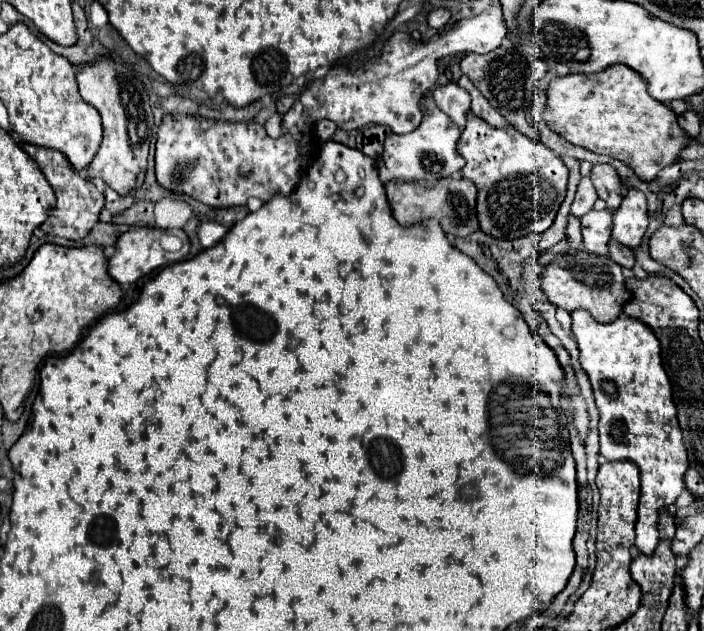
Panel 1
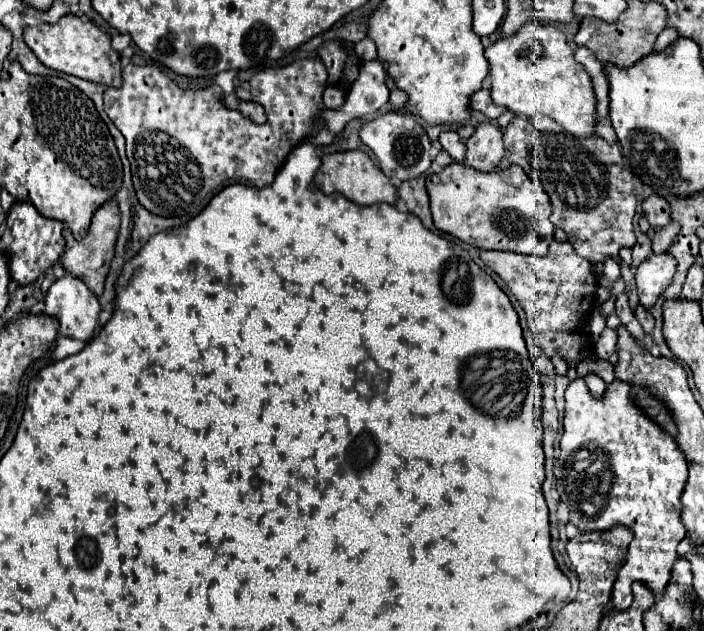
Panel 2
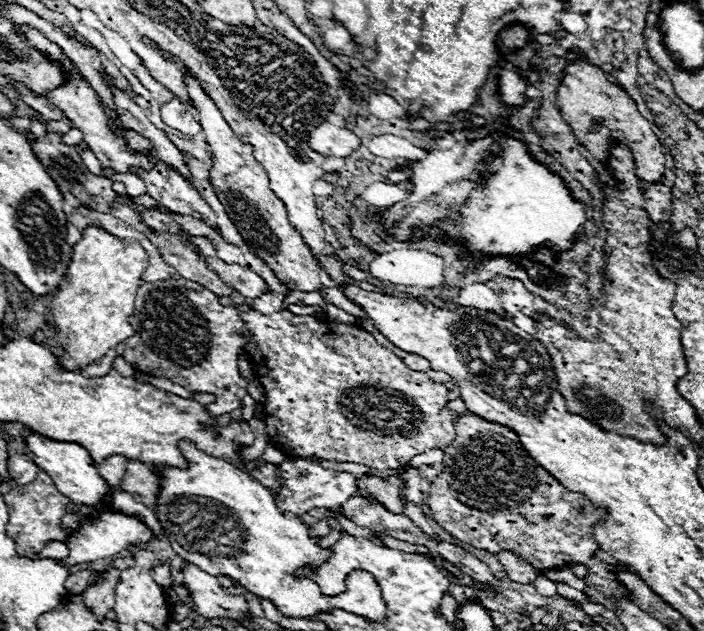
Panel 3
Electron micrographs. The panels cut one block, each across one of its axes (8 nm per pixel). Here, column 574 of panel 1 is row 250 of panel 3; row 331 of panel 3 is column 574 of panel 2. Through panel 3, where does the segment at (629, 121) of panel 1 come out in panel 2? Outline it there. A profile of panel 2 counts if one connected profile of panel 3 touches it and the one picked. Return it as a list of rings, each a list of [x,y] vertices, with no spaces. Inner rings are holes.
[[[528,22],[516,36],[506,36],[492,46],[486,48],[486,58],[490,62],[490,78],[492,78],[492,100],[498,106],[506,106],[510,112],[516,116],[524,114],[530,118],[538,116],[550,116],[558,124],[562,124],[568,132],[580,136],[580,138],[590,138],[596,132],[598,126],[598,114],[596,114],[596,94],[592,88],[592,78],[586,72],[582,64],[578,64],[572,56],[572,48],[566,40],[566,36],[554,28],[554,26],[542,26],[538,22]]]

